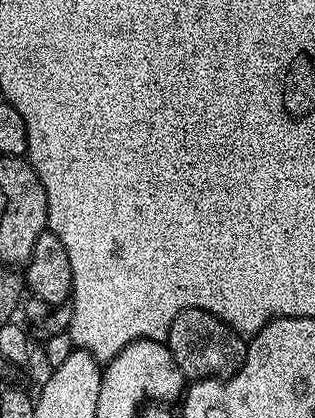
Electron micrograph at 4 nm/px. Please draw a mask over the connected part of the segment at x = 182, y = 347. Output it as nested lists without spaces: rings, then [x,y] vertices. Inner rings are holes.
[[[186,310],[173,320],[165,339],[173,360],[183,369],[184,379],[230,378],[243,366],[247,355],[244,335],[204,310]]]

